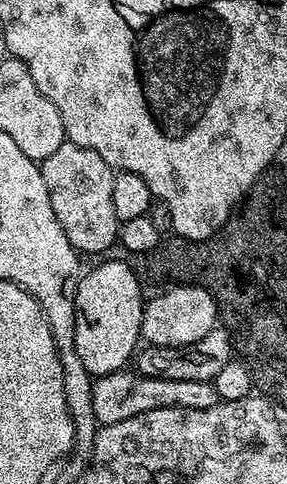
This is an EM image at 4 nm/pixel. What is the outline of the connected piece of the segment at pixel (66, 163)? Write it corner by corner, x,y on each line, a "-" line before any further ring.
65,141
55,153
50,153
39,164
42,181
46,181
46,193
50,193
50,205
54,209
54,217
58,217
58,225
62,225
62,233
70,241
70,245
81,256
100,255
118,243
118,220
114,213
114,169
98,153
90,149
82,149
78,145

